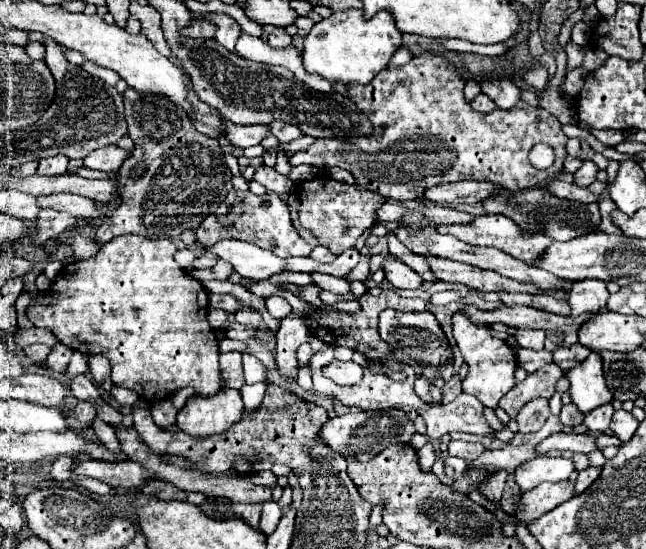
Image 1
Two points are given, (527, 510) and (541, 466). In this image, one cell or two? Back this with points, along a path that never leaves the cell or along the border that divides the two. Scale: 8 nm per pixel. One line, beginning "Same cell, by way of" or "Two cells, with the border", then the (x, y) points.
Two cells, with the border (523, 494), (527, 493), (528, 491), (531, 491), (532, 489), (535, 489), (538, 485), (543, 484), (543, 482), (560, 482), (568, 480)

